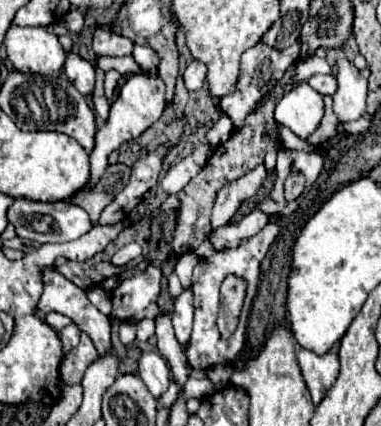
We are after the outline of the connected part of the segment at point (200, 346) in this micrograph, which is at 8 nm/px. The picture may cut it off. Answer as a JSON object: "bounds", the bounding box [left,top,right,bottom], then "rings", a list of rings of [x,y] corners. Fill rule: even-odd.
{"bounds":[185,222,279,370],"rings":[[[269,222],[257,236],[253,236],[251,240],[243,242],[237,250],[223,250],[223,252],[215,252],[213,256],[207,258],[201,258],[193,270],[193,300],[195,300],[195,322],[193,322],[193,334],[191,334],[191,340],[185,348],[185,356],[189,360],[189,366],[193,370],[207,370],[209,366],[213,364],[229,364],[237,352],[243,348],[245,344],[245,328],[247,328],[247,316],[249,316],[249,310],[251,310],[251,302],[257,294],[257,284],[259,284],[259,276],[261,276],[261,262],[271,246],[271,242],[275,240],[279,228],[275,222]],[[227,274],[235,274],[235,276],[241,276],[247,280],[247,296],[245,296],[245,304],[243,304],[243,310],[241,310],[241,316],[239,316],[239,326],[235,330],[235,334],[225,340],[221,338],[219,330],[217,330],[217,308],[219,308],[219,288],[221,288],[221,282],[225,280]]]}

